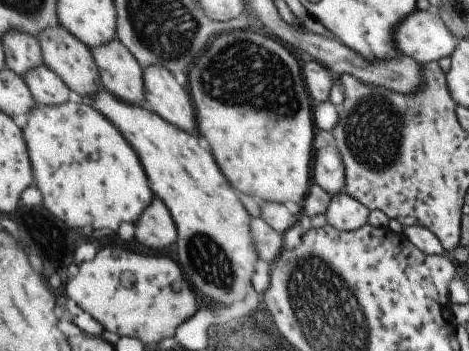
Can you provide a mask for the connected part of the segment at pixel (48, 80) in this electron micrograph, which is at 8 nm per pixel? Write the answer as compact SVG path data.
M41 64L25 73L23 79L30 87L37 104L61 105L71 97L72 89L47 64Z

